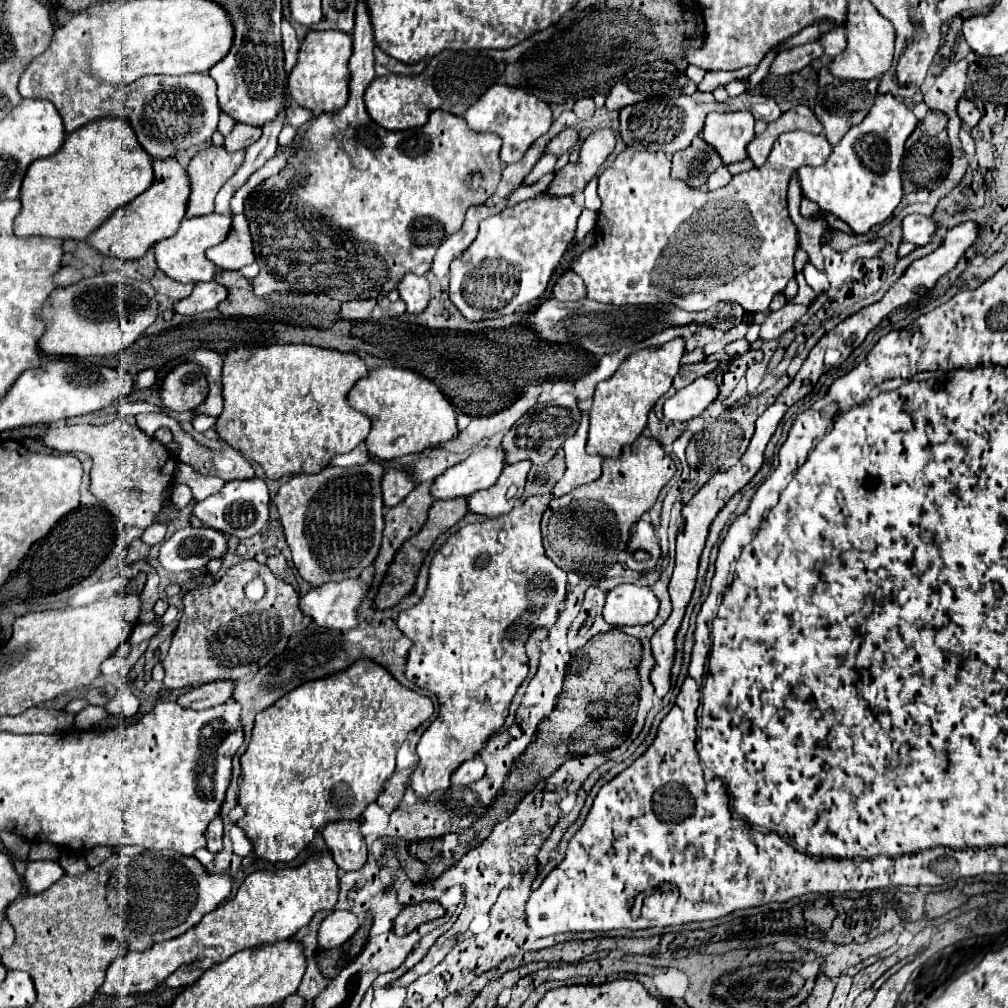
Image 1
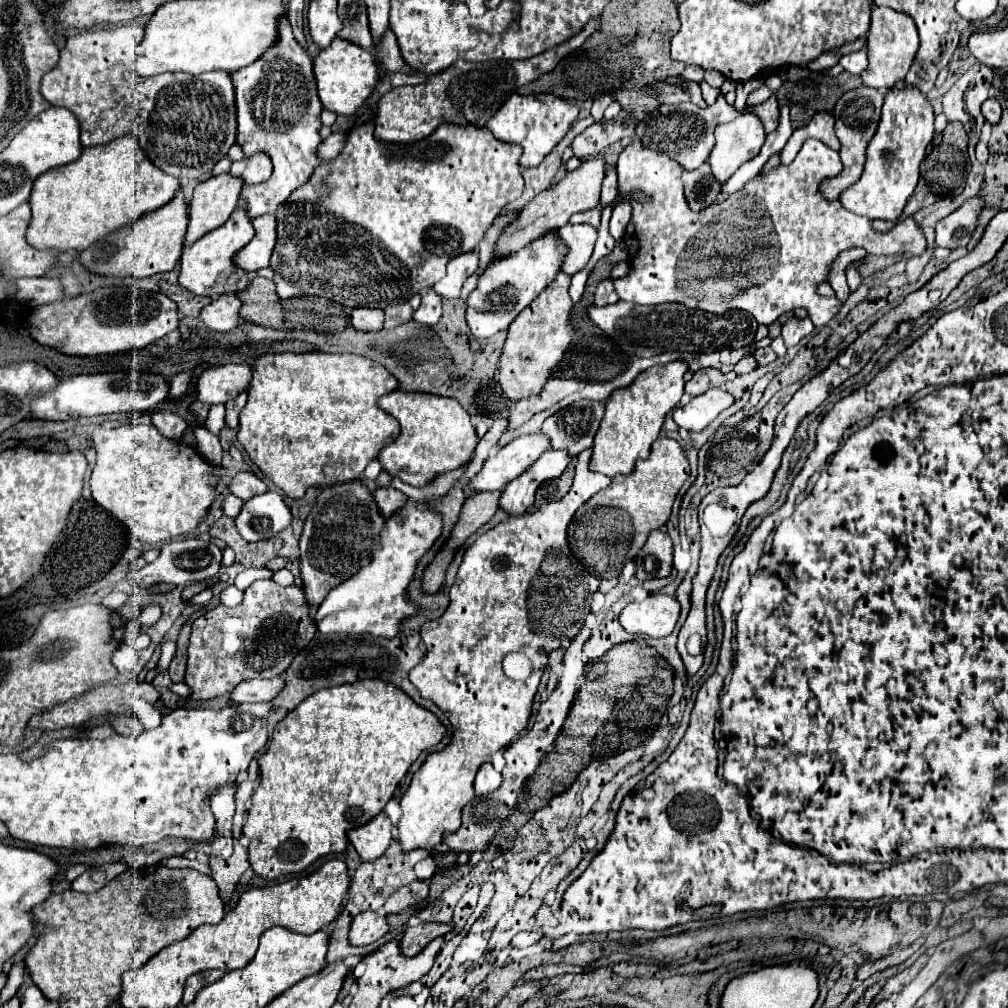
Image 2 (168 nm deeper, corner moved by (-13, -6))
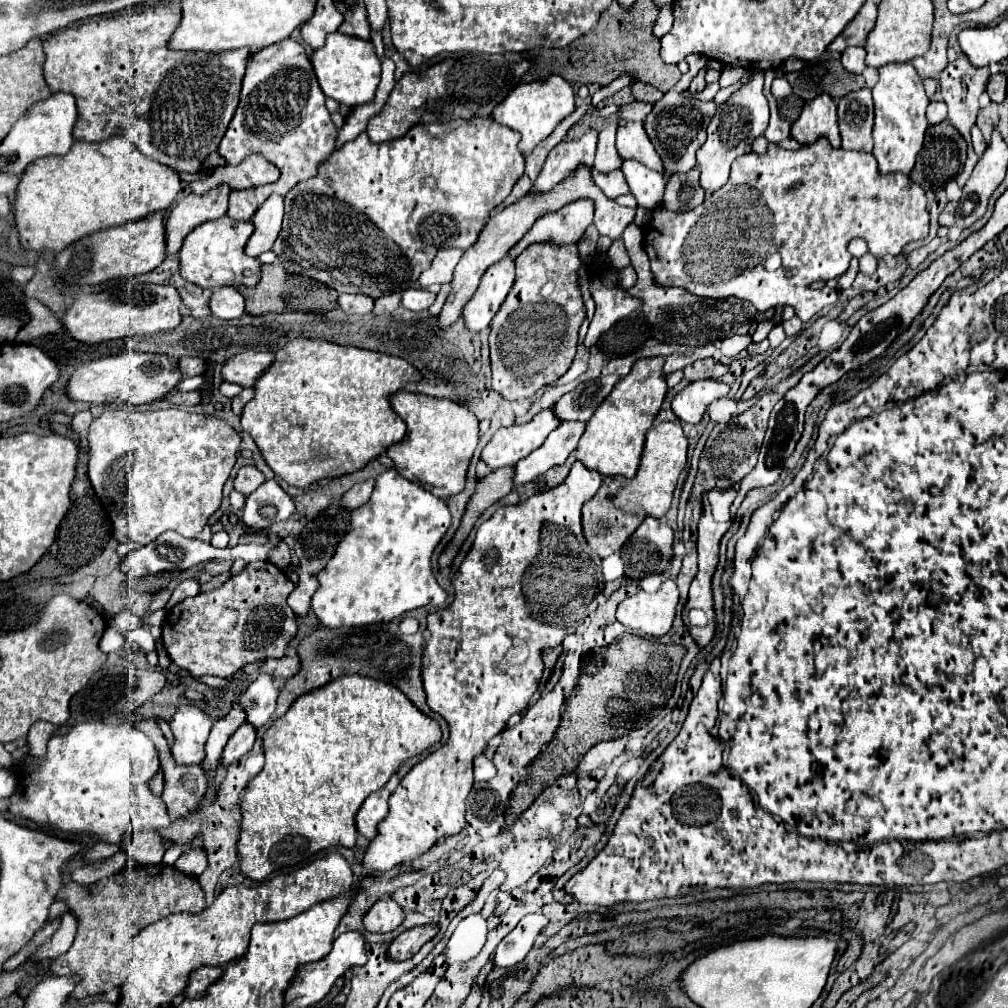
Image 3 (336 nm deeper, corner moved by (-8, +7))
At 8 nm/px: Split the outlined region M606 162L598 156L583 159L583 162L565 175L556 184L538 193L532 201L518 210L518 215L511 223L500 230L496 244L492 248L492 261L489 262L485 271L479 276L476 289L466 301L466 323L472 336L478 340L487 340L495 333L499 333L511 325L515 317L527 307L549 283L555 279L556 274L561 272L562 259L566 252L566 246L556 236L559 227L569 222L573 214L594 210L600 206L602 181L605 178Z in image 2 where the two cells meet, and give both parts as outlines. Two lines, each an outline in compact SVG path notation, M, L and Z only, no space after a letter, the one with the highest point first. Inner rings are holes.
M598 156L583 159L583 162L565 175L556 184L538 193L532 201L518 210L518 215L511 223L500 230L496 244L492 248L492 261L504 260L514 256L532 241L546 236L551 231L558 230L569 222L573 214L594 210L600 206L602 181L605 178L606 162Z
M556 230L546 236L532 241L514 256L504 260L489 262L485 271L479 276L476 289L466 301L466 323L472 336L478 340L487 340L511 325L515 317L527 307L549 283L561 272L562 259L566 246L556 236Z

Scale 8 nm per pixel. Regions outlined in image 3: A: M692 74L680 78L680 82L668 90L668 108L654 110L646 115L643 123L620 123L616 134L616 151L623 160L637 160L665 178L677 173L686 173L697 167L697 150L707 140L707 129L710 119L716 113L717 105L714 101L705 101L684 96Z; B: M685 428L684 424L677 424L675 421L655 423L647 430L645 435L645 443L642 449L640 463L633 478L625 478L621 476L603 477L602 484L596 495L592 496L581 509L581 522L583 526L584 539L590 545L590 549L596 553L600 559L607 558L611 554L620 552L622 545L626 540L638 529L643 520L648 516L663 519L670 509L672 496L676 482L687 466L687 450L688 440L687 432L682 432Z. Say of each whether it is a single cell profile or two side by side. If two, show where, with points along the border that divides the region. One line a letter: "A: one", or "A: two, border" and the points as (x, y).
A: two, border (643, 123), (645, 133), (662, 159), (665, 168), (664, 175)
B: one

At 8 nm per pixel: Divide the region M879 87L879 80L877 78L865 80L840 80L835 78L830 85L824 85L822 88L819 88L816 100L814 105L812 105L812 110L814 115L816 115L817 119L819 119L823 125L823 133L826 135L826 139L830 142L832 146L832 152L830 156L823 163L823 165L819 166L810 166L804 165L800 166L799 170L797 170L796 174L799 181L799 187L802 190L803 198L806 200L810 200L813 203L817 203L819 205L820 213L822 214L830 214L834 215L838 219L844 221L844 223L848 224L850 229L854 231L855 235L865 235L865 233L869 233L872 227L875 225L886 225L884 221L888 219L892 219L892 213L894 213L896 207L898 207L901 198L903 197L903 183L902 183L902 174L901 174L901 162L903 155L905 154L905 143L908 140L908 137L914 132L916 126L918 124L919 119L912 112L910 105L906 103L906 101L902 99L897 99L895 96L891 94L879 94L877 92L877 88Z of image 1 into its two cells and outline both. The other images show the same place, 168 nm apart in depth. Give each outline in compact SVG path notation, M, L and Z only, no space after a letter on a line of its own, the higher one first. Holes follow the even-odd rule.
M835 78L830 85L824 85L819 88L812 110L817 119L823 125L823 133L826 139L833 146L846 135L853 125L857 125L863 121L864 117L872 105L875 103L877 97L877 88L879 87L879 80L877 78L865 80L840 80Z
M877 94L875 103L867 112L863 121L853 125L846 135L832 146L830 156L819 166L800 166L796 174L803 198L819 205L820 213L834 215L848 224L855 235L869 233L875 225L886 225L884 221L892 219L896 207L903 197L901 162L905 154L905 143L914 132L919 119L906 101L891 94Z

